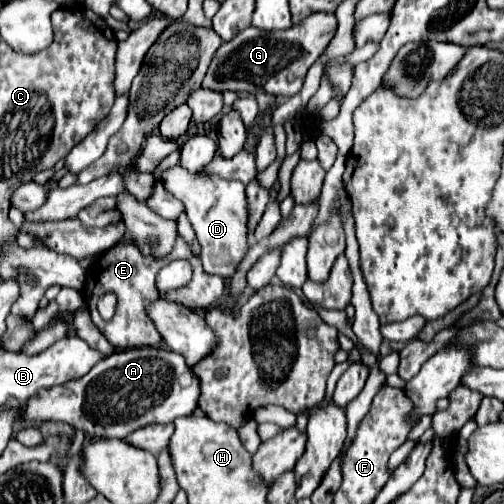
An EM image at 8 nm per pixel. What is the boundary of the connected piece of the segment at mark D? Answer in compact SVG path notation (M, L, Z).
M174 166L162 172L166 188L184 204L186 214L196 232L200 244L200 260L206 272L224 278L234 276L238 264L244 260L248 244L248 200L244 194L244 184L236 180L222 180L218 176L198 176L186 172L182 166Z

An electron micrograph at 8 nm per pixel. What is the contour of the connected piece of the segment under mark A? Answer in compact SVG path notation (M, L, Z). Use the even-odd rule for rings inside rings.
M148 346L148 348L116 350L110 358L94 366L86 376L72 380L68 384L50 388L48 392L40 392L38 398L32 398L24 404L22 412L24 412L24 418L32 422L64 420L70 426L86 432L88 436L126 438L130 432L144 428L148 424L168 424L178 416L192 416L194 410L198 408L198 396L200 396L200 380L198 376L194 376L186 360L182 360L182 356L162 346Z

